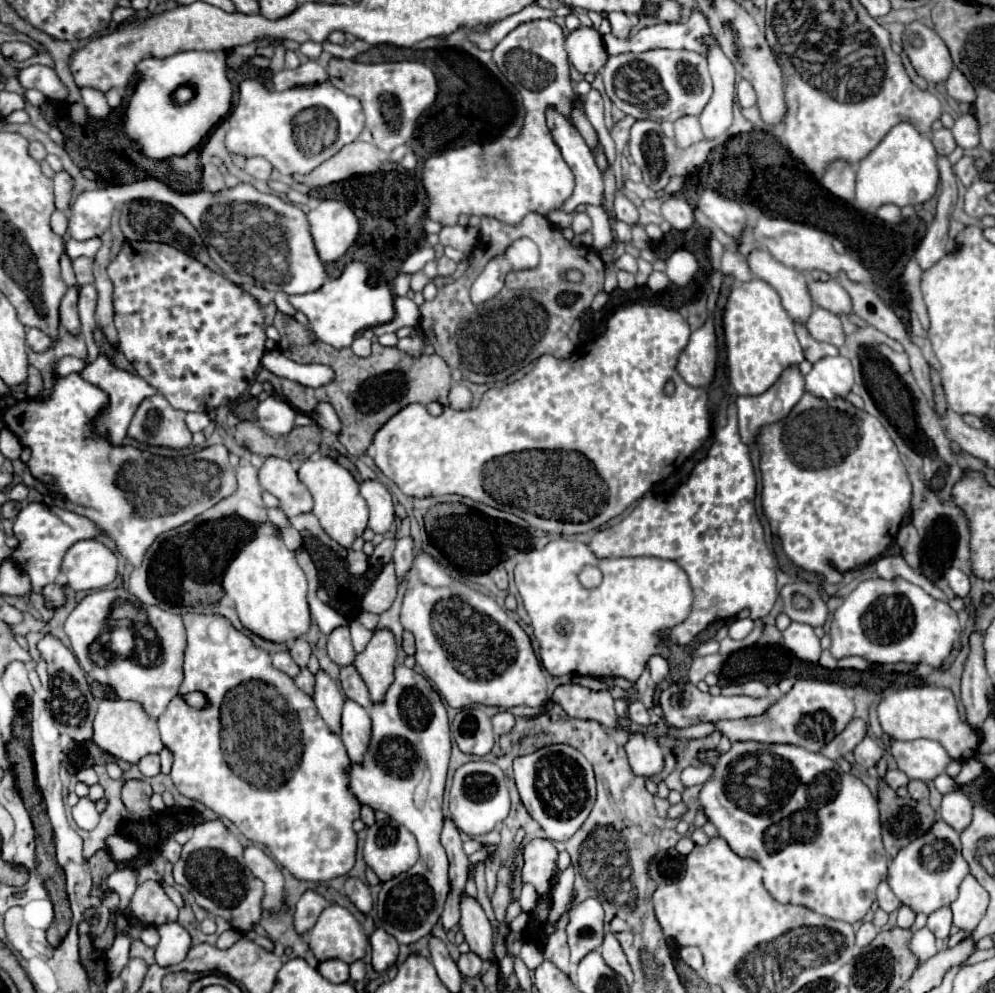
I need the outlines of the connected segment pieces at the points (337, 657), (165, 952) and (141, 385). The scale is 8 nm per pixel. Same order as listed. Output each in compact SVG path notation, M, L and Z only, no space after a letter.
M337 627L329 633L327 637L327 651L329 651L329 657L339 665L339 667L345 667L345 665L351 665L355 661L355 651L353 651L353 645L351 645L351 635L349 635L349 627Z
M163 923L157 927L157 931L161 939L155 947L155 963L171 967L183 961L191 947L191 937L187 929L181 927L179 923Z
M105 355L97 357L97 361L95 361L93 365L89 365L81 375L83 375L87 381L91 381L93 385L101 387L105 393L109 393L109 407L93 421L95 433L97 433L97 435L105 435L113 445L121 445L123 439L125 439L125 435L127 435L127 427L129 427L129 423L131 423L137 407L141 405L141 401L143 401L145 397L155 395L157 389L151 387L151 385L147 385L147 381L143 381L139 375L133 375L133 373L129 373L129 371L123 371L123 369L115 367L115 365L111 363L111 359L105 357Z

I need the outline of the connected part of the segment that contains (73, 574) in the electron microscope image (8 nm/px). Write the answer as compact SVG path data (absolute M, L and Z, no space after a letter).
M77 541L63 557L61 571L73 591L103 589L117 577L117 557L99 541Z

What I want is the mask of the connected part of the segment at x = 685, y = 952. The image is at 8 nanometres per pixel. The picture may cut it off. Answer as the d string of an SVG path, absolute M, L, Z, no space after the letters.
M681 947L679 949L679 957L693 969L693 971L699 971L703 967L703 955L697 947Z

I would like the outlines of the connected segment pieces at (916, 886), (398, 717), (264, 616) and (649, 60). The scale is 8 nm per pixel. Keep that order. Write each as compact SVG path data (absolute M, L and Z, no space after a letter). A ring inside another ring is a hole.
M937 821L931 831L923 837L919 837L917 841L909 843L907 847L903 847L895 859L889 861L889 875L887 875L887 883L889 887L893 889L893 893L901 899L903 905L911 907L915 913L933 913L937 911L939 907L945 907L945 905L951 905L959 893L959 885L963 881L963 877L969 875L969 865L967 861L961 857L961 841L959 841L959 835L955 829L951 829L945 821ZM935 841L949 841L953 845L953 849L957 851L957 869L945 869L945 871L927 871L923 865L921 865L921 849L929 843L935 843Z
M405 665L395 667L395 683L387 689L381 703L369 707L369 715L369 749L359 765L351 763L349 767L349 791L357 797L359 805L383 811L405 825L419 843L419 861L407 873L383 883L377 899L377 915L383 929L399 943L409 945L431 933L451 889L447 855L439 843L443 829L441 803L451 755L449 721L445 705L429 681Z
M257 533L249 539L227 567L221 585L233 599L243 627L259 637L285 643L303 637L309 631L311 617L307 605L307 579L295 561L295 553L289 551L277 535Z
M651 49L645 53L623 53L609 57L599 71L613 105L625 115L651 121L675 121L683 115L699 115L711 99L711 77L707 59L685 49Z

